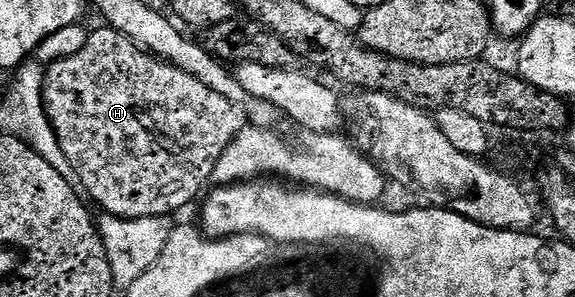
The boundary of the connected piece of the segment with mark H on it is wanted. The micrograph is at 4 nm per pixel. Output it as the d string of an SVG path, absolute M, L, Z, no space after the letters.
M113 27L101 28L91 32L86 45L74 56L47 64L44 108L48 120L66 161L82 177L83 194L103 212L120 219L175 216L175 211L209 186L218 157L226 153L230 141L246 125L245 108L222 93L214 93L198 77L156 58Z

